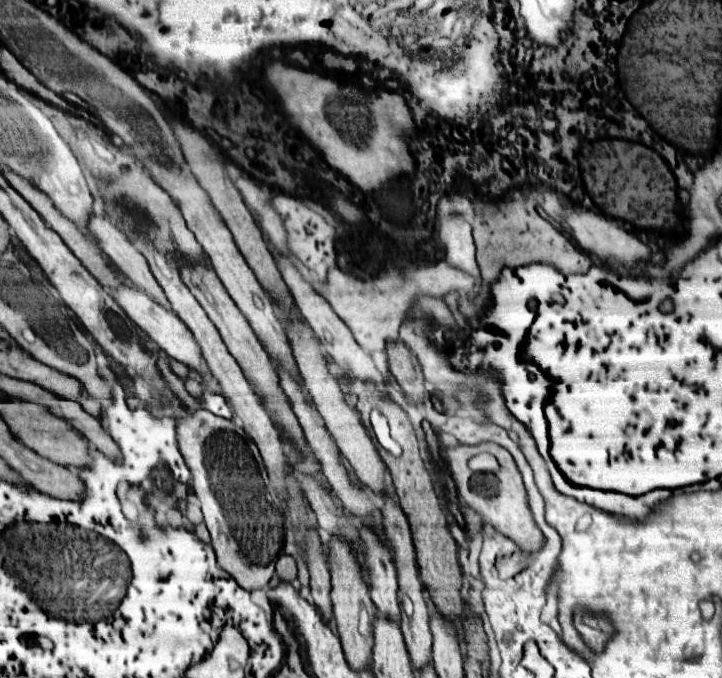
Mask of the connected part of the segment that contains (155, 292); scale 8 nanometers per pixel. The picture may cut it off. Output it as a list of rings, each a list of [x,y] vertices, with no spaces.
[[[89,216],[89,232],[93,240],[97,240],[101,252],[139,288],[143,290],[151,300],[167,308],[165,292],[161,292],[157,280],[153,280],[153,274],[149,272],[149,264],[145,264],[145,258],[141,252],[135,250],[135,246],[127,240],[127,236],[117,230],[105,216]]]

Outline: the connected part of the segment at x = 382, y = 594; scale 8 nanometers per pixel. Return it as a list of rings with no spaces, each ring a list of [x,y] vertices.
[[[357,524],[357,528],[365,544],[365,558],[371,580],[371,600],[381,616],[399,624],[401,606],[397,598],[397,570],[391,562],[391,552],[371,528],[363,524]]]

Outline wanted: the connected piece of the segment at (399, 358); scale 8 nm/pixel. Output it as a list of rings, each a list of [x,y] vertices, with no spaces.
[[[389,340],[387,362],[391,374],[397,378],[399,386],[403,388],[405,398],[409,402],[423,402],[425,384],[417,356],[401,340]]]

